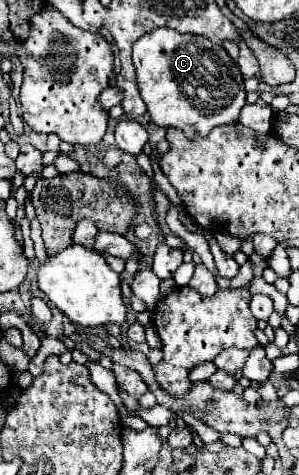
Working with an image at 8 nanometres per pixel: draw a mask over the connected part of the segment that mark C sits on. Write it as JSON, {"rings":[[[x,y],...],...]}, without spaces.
{"rings":[[[159,28],[135,42],[133,64],[141,98],[147,104],[147,112],[157,126],[179,128],[187,138],[193,138],[195,134],[207,136],[215,126],[235,124],[239,120],[239,112],[245,106],[243,76],[223,46],[213,44],[203,36],[179,34],[171,28]]]}

